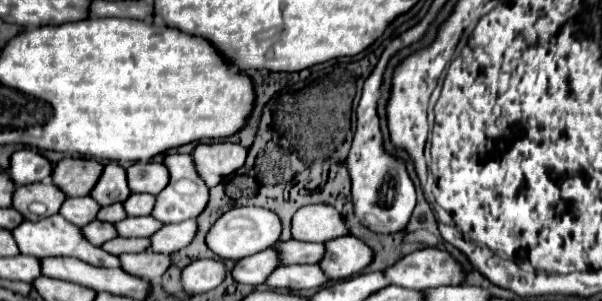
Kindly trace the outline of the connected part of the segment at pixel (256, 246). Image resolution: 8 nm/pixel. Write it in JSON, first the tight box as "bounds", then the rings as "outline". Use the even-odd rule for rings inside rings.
{"bounds":[206,206,282,260],"outline":[[[242,206],[242,208],[232,208],[228,210],[216,224],[210,228],[206,240],[208,246],[214,254],[220,258],[232,258],[232,260],[242,260],[246,256],[252,256],[256,252],[262,252],[274,244],[280,242],[282,234],[282,222],[280,216],[272,210],[258,208],[258,206]]]}

